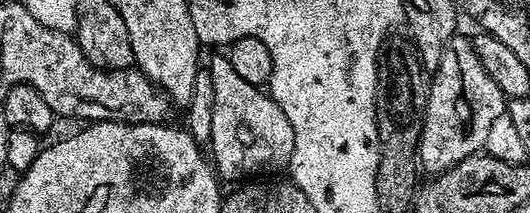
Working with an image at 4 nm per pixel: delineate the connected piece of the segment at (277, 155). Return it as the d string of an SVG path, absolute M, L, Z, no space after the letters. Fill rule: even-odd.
M213 53L216 54L208 62L208 68L216 94L209 144L217 174L223 180L240 181L261 174L260 171L285 168L295 147L295 132L283 109L265 90L241 78L227 54Z

